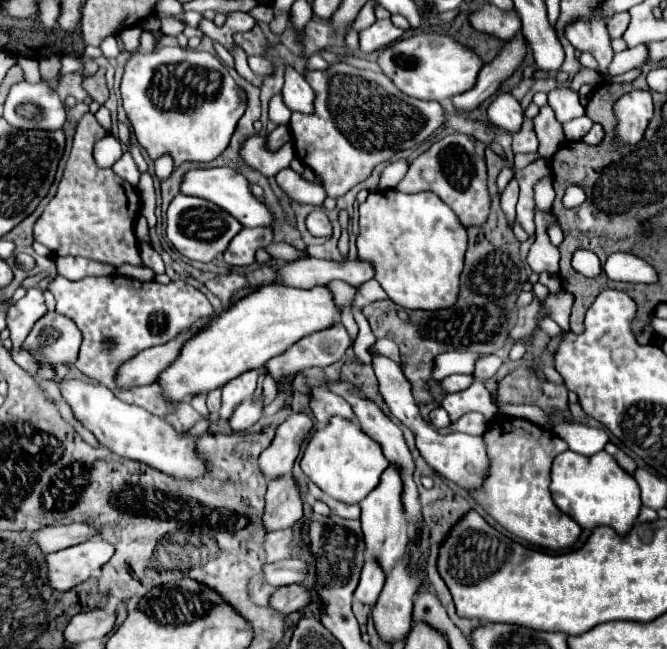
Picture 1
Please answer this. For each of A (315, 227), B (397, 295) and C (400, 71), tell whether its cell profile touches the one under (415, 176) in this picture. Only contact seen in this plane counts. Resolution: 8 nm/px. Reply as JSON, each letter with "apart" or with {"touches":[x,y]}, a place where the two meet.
{"A":"apart","B":{"touches":[440,200]},"C":"apart"}

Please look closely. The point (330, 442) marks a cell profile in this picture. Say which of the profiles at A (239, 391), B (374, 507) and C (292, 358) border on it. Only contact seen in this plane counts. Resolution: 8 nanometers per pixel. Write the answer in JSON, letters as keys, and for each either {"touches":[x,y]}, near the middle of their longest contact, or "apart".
{"A":"apart","B":{"touches":[376,487]},"C":"apart"}

